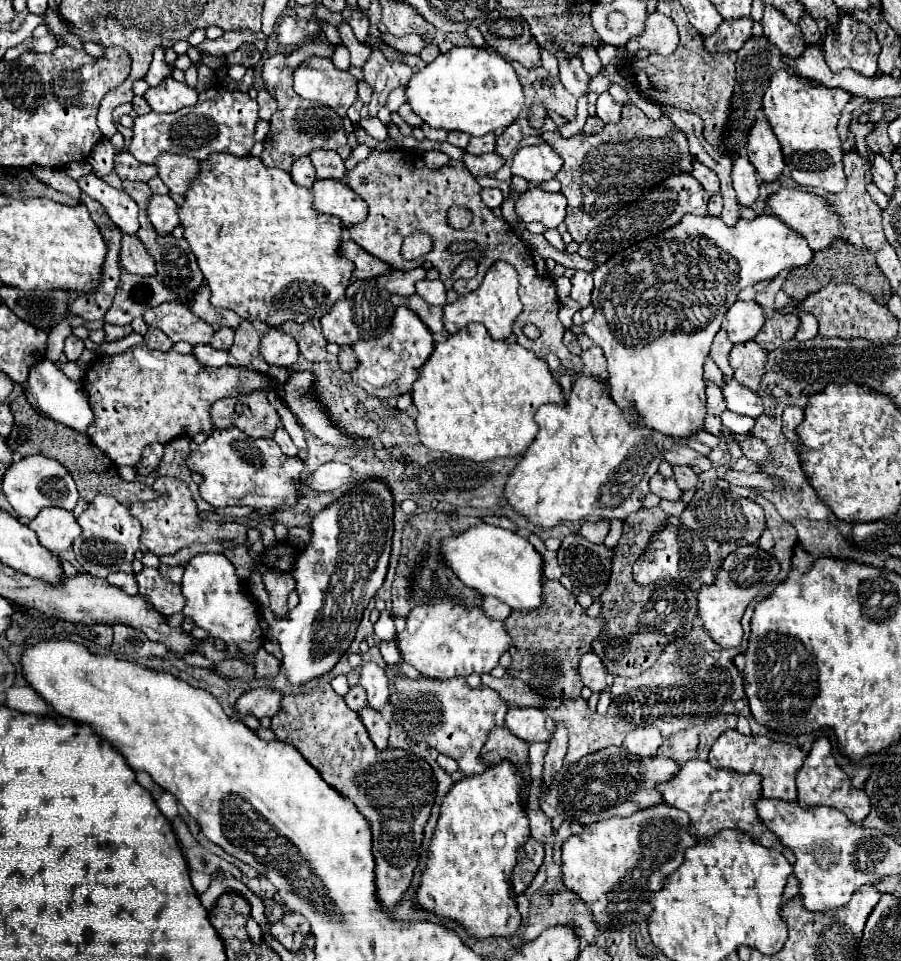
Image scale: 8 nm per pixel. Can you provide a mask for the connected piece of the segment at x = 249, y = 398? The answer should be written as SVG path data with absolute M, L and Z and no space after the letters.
M252 393L240 397L226 397L212 405L212 425L218 429L236 427L248 437L272 439L280 417L266 393Z

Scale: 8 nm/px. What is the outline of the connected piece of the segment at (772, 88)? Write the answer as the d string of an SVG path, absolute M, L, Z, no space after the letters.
M786 69L778 71L772 75L770 85L762 97L764 105L764 115L768 117L772 131L776 133L782 153L784 153L784 163L786 163L786 173L802 187L806 189L824 189L828 193L840 193L846 187L846 175L844 175L844 163L842 163L842 141L836 131L838 119L842 115L842 109L846 103L852 99L852 95L844 89L828 89L822 85L816 85L812 79L804 79L798 75L788 73Z

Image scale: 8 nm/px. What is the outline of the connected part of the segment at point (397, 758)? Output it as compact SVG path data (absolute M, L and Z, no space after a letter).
M326 683L308 695L284 695L280 713L272 717L272 731L312 763L334 789L350 797L360 813L368 817L374 835L378 897L384 909L402 901L418 865L424 827L436 799L436 777L432 767L414 753L402 749L378 751L356 711Z

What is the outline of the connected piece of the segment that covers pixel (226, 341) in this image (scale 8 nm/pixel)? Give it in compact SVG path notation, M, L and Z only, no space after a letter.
M218 327L210 345L216 347L216 349L230 349L232 345L232 339L234 339L234 331L228 329L228 327Z

